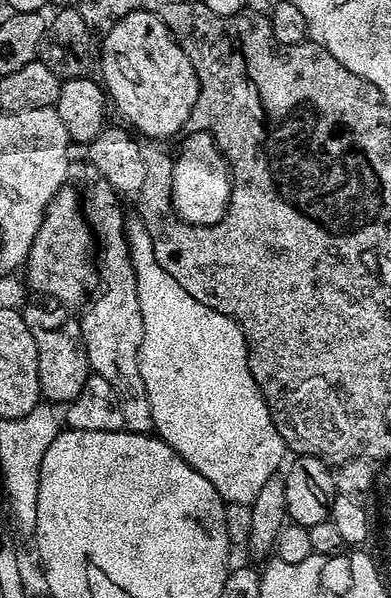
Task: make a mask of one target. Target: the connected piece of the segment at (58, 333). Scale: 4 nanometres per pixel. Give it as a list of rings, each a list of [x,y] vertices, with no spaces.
[[[41,304],[45,306],[24,307],[23,313],[27,320],[27,328],[31,328],[31,336],[35,336],[35,348],[39,352],[39,384],[41,385],[41,397],[47,403],[61,402],[68,404],[79,396],[83,384],[87,384],[90,376],[89,361],[87,360],[87,348],[83,344],[81,324],[76,317],[72,318],[70,311],[60,304]]]

